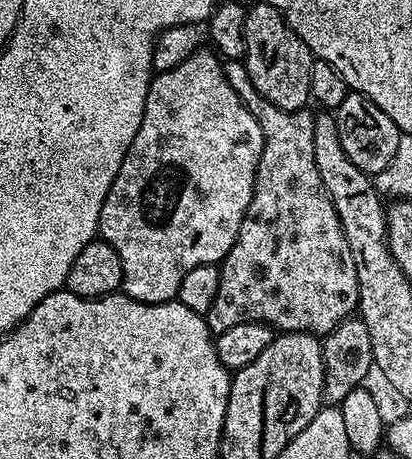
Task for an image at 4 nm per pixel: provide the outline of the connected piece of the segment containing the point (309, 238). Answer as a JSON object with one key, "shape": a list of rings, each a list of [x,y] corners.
{"shape":[[[229,60],[224,64],[224,73],[234,86],[238,98],[248,107],[250,114],[258,118],[262,126],[262,158],[258,162],[254,194],[250,206],[242,218],[238,238],[234,246],[220,261],[220,281],[214,306],[206,314],[208,328],[214,334],[230,330],[242,322],[267,324],[277,333],[309,332],[311,336],[322,338],[334,326],[349,319],[357,311],[358,270],[354,270],[354,257],[346,242],[342,222],[334,210],[334,202],[318,174],[318,162],[314,162],[314,122],[313,113],[308,110],[287,112],[262,98],[250,82],[248,70],[243,60]]]}

